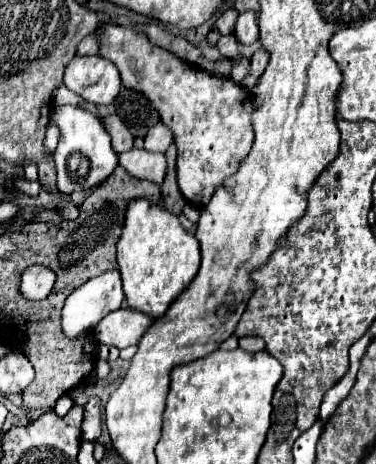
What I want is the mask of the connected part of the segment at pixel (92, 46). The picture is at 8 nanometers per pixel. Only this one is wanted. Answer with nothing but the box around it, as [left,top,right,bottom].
[75,36,99,56]

